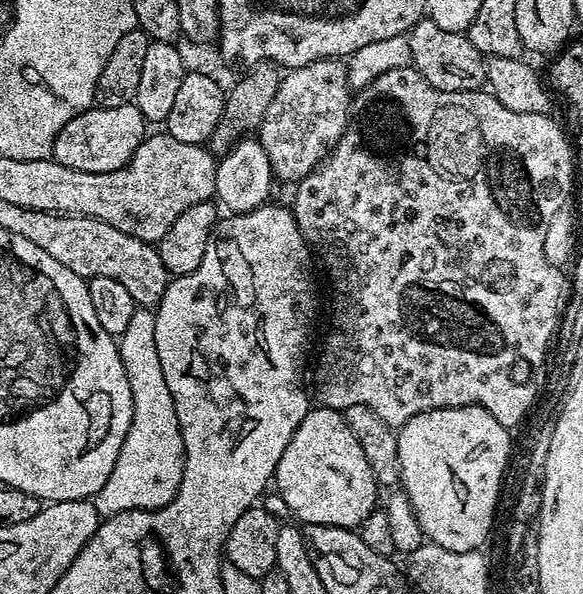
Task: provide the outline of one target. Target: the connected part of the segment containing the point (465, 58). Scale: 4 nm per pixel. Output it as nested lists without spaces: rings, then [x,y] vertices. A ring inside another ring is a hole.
[[[424,19],[411,28],[406,41],[411,48],[410,64],[433,88],[450,93],[464,93],[474,89],[482,90],[487,85],[485,55],[477,51],[477,47],[473,47],[466,32],[443,31],[437,27],[437,23]]]

